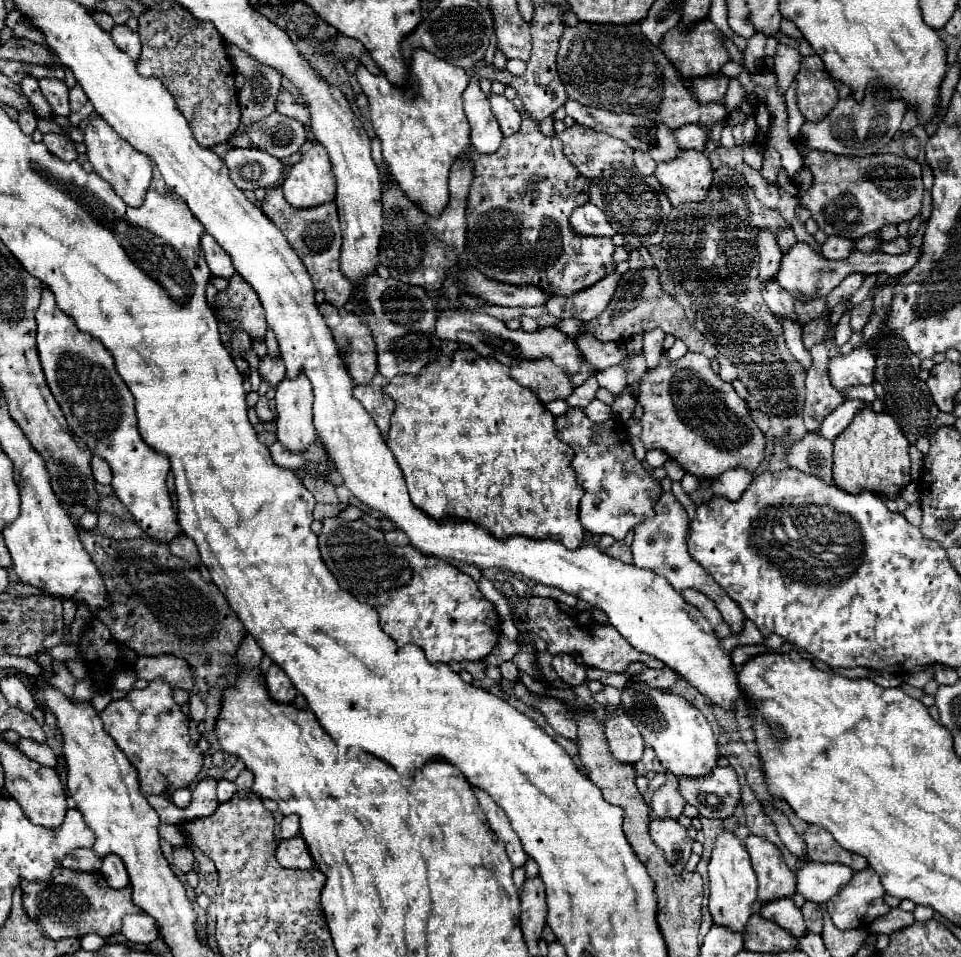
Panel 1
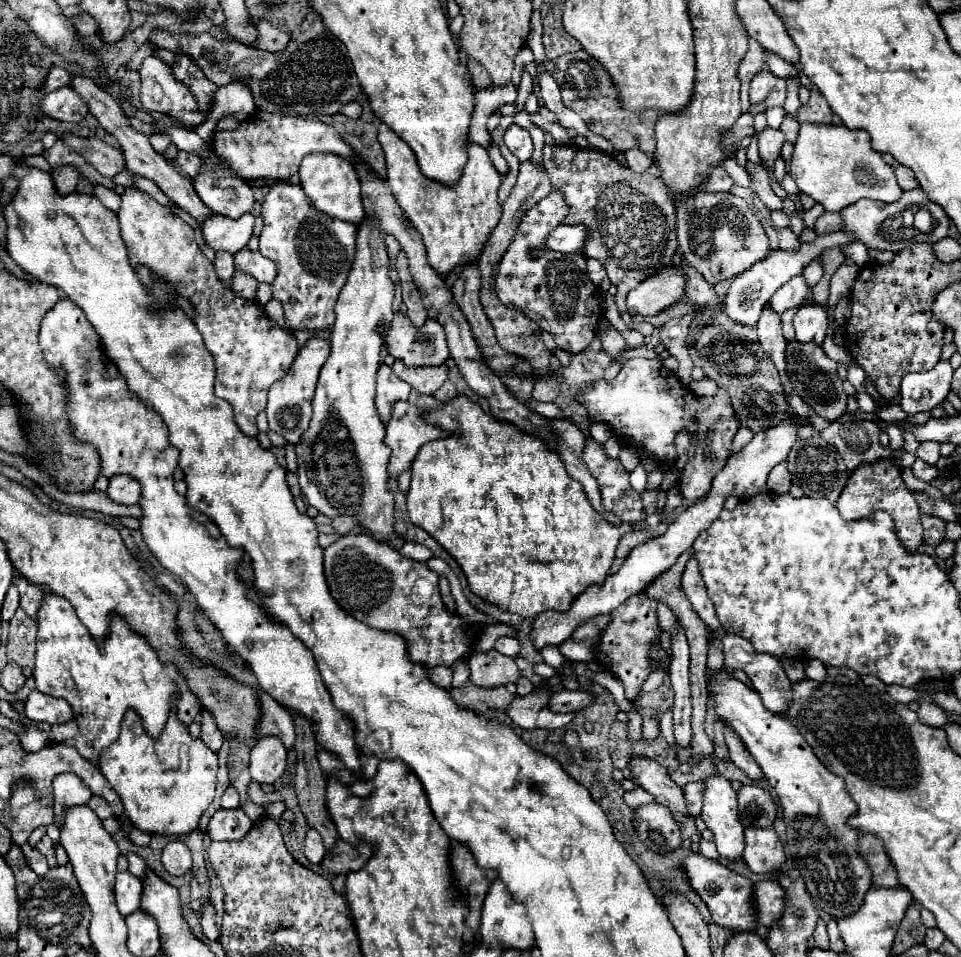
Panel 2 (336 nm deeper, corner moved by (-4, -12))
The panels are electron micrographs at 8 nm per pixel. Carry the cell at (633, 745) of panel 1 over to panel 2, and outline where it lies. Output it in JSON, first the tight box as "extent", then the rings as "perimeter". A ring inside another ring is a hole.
{"extent":[629,756,689,814],"perimeter":[[[633,756],[629,760],[629,768],[635,782],[643,790],[651,792],[655,796],[655,802],[667,806],[671,812],[689,814],[681,788],[671,780],[667,770],[659,762],[647,756]]]}

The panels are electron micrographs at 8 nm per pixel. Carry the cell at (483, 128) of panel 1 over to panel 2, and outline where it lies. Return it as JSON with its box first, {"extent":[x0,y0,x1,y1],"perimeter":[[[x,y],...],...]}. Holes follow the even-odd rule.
{"extent":[487,142,509,174],"perimeter":[[[491,142],[491,144],[487,146],[487,152],[489,152],[489,158],[491,158],[493,166],[495,166],[501,174],[507,174],[507,172],[509,172],[509,166],[507,166],[507,162],[505,162],[505,158],[503,158],[499,146],[497,146],[495,142]]]}

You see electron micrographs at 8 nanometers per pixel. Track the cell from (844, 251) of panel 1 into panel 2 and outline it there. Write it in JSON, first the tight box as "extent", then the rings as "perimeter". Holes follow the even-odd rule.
{"extent":[771,274,809,314],"perimeter":[[[803,274],[795,276],[793,280],[789,280],[787,284],[783,284],[773,296],[771,296],[771,308],[779,314],[783,314],[789,308],[797,308],[799,304],[805,302],[809,294],[809,286],[803,278]]]}

